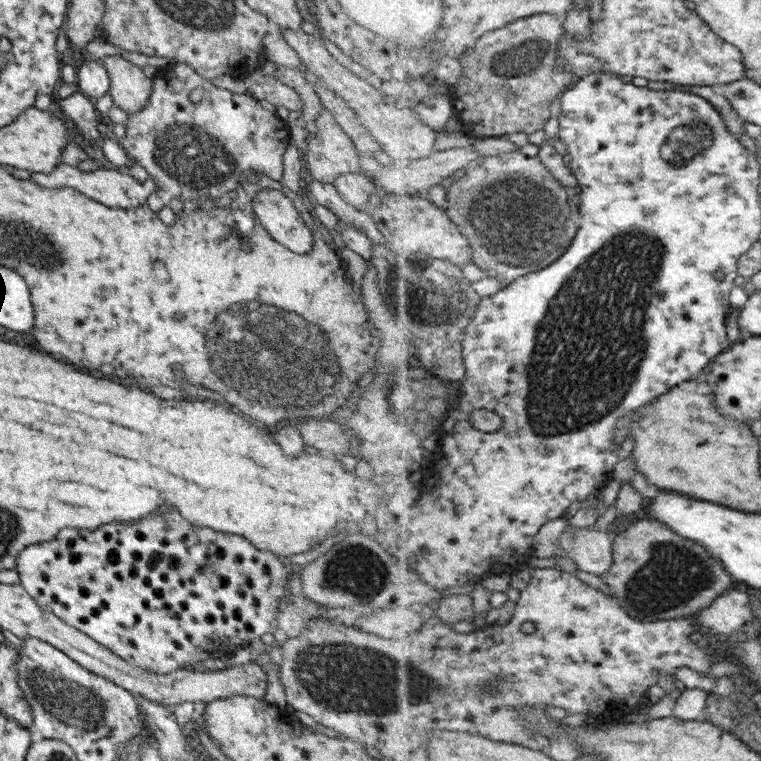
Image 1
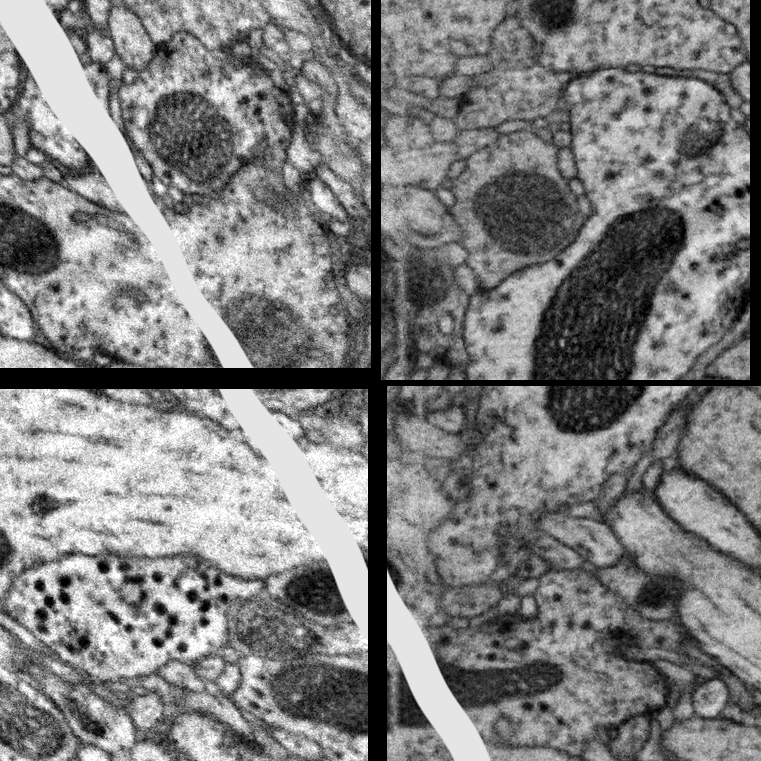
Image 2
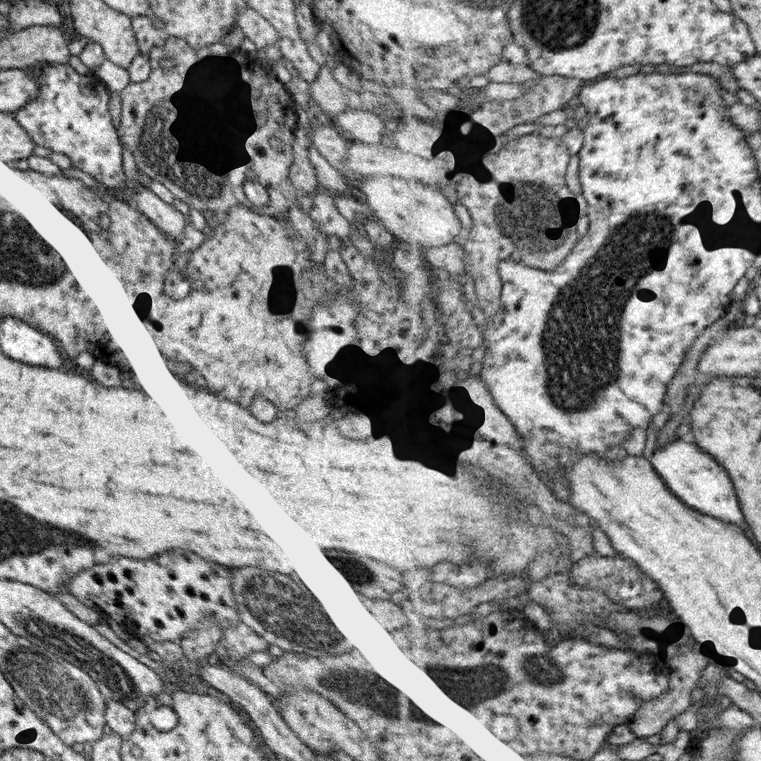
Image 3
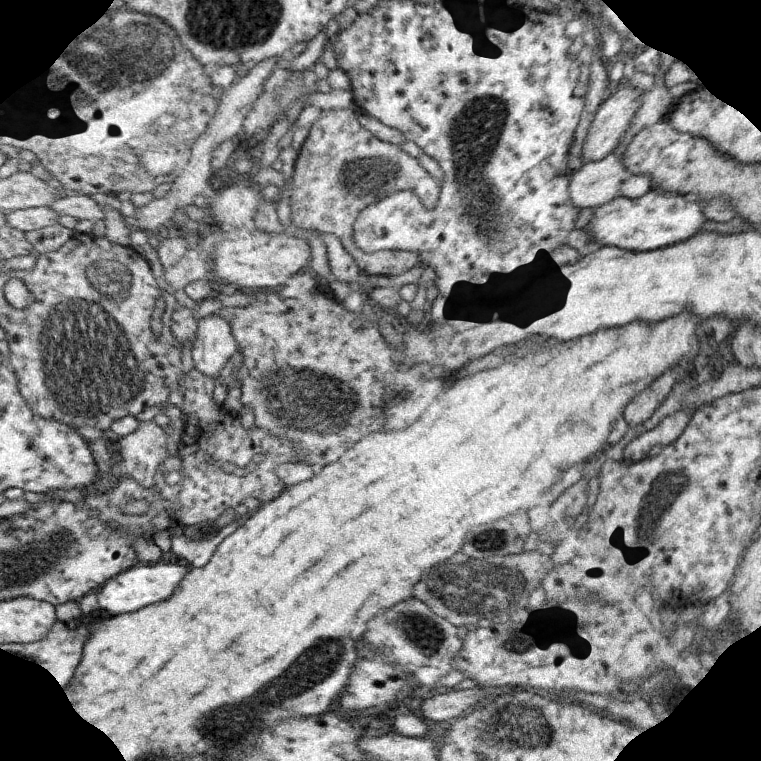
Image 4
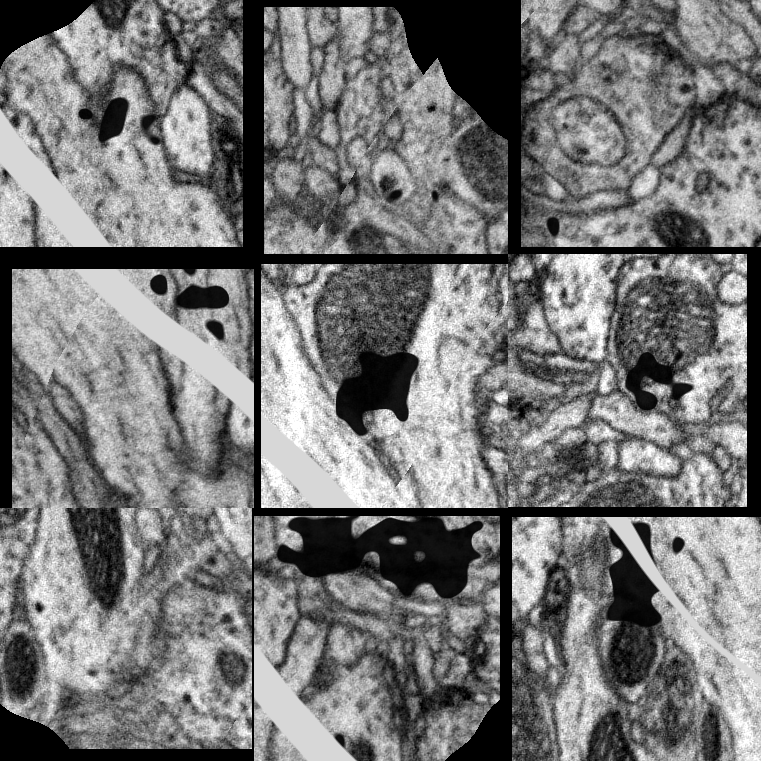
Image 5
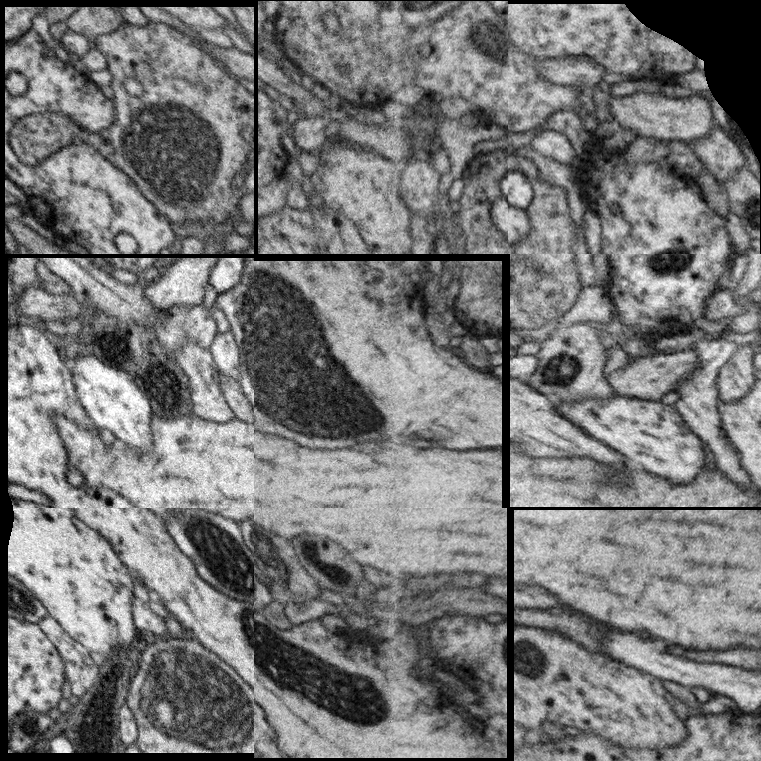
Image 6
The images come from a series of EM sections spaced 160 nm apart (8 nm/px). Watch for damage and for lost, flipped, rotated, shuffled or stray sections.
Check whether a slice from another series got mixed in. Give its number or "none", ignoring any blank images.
none

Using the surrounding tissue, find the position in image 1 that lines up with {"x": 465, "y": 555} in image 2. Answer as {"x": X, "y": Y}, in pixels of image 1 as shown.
{"x": 447, "y": 557}

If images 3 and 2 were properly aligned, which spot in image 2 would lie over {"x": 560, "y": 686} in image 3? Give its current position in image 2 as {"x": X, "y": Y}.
{"x": 560, "y": 686}

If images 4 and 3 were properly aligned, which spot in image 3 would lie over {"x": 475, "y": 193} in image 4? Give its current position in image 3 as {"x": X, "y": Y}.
{"x": 591, "y": 304}

